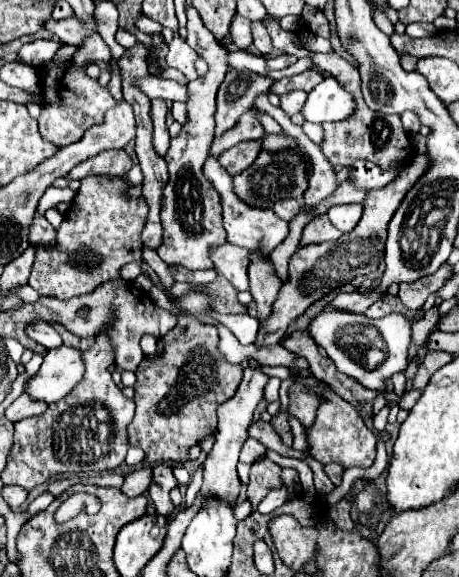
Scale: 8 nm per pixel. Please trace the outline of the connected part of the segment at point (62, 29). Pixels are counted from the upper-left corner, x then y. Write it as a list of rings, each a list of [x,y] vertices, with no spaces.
[[[49,17],[43,27],[51,33],[55,33],[63,43],[67,45],[79,45],[79,41],[83,41],[83,37],[87,37],[87,33],[95,31],[97,29],[97,23],[95,19],[91,21],[91,25],[79,25],[79,19],[77,17],[69,17],[69,19],[53,19]]]

